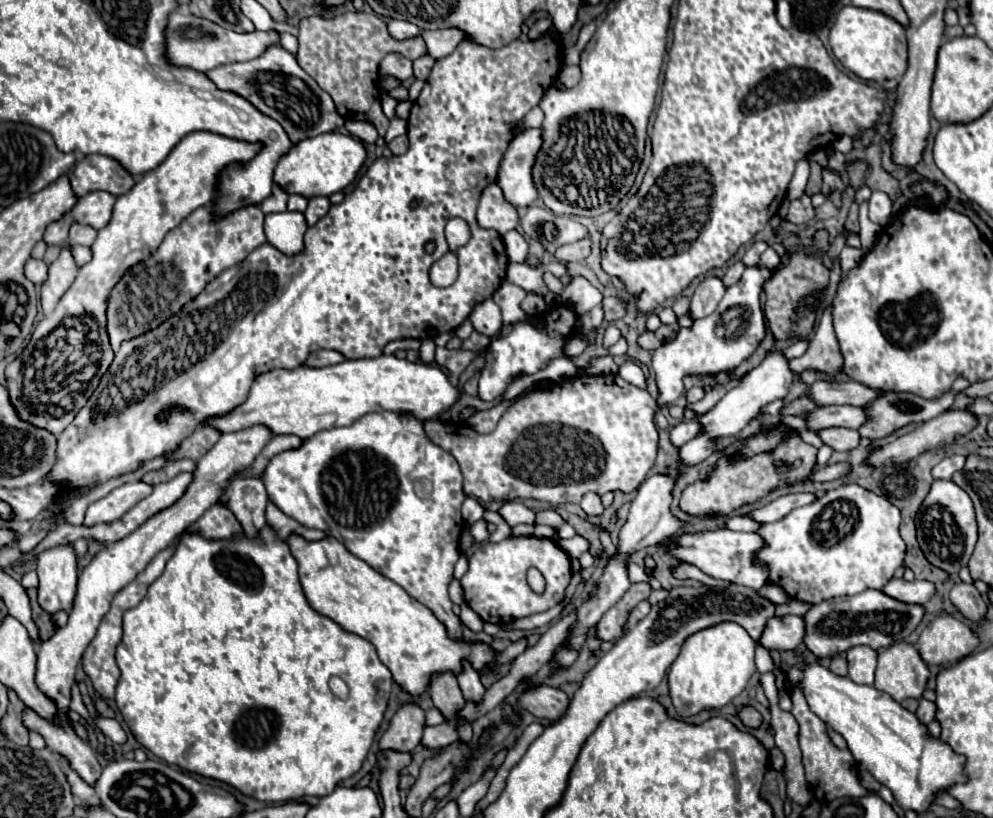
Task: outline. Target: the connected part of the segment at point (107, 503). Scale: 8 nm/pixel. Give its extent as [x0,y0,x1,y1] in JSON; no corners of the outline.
[84,480,154,526]

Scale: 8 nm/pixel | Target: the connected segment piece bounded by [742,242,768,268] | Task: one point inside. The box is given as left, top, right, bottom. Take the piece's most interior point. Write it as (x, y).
(752, 258)

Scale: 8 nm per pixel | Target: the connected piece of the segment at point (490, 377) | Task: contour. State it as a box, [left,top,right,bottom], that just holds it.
[478,306,576,402]

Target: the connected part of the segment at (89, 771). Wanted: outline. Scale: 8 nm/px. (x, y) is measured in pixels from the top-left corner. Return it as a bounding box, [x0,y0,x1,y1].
[24,708,102,786]

